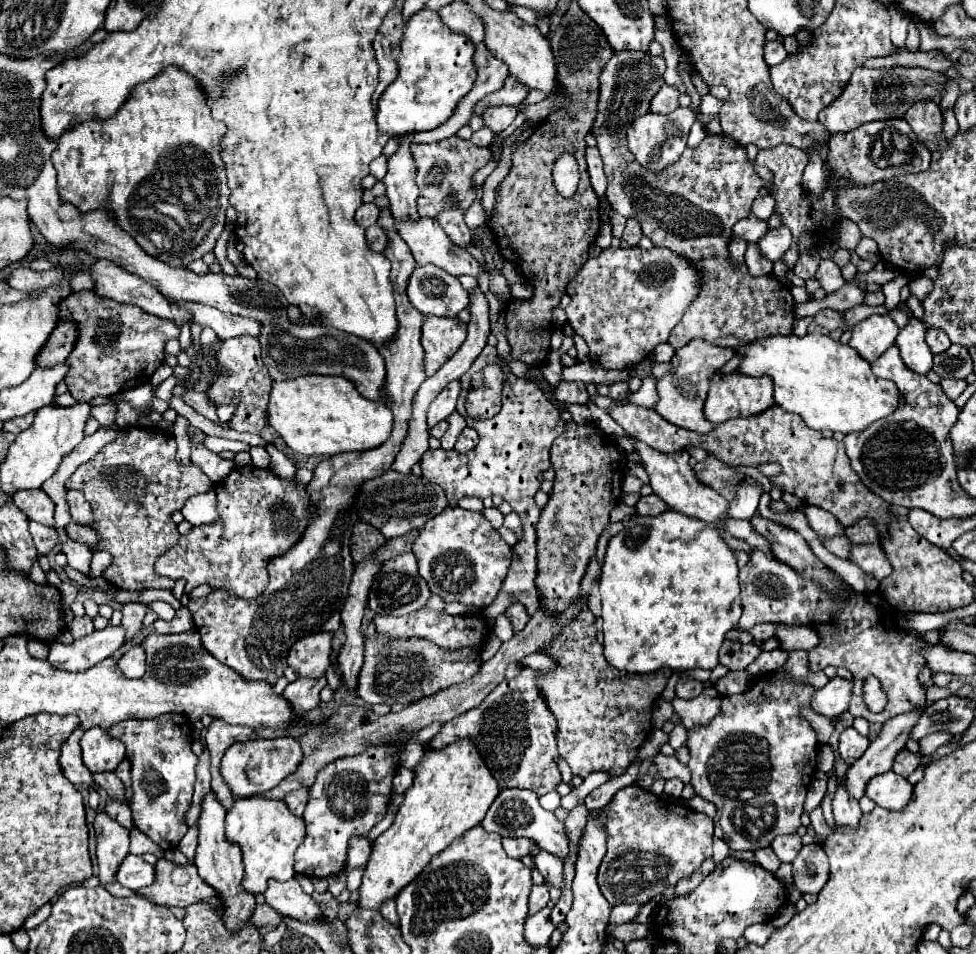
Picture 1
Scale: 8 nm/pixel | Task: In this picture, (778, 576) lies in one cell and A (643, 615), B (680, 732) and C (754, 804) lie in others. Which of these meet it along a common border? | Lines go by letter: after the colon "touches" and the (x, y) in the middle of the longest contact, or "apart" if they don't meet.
A: touches (739, 596)
B: apart
C: touches (808, 662)

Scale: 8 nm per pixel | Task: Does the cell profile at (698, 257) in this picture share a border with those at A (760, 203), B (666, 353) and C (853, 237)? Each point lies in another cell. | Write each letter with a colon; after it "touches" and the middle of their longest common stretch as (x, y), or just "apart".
A: touches (752, 203)
B: touches (671, 346)
C: apart

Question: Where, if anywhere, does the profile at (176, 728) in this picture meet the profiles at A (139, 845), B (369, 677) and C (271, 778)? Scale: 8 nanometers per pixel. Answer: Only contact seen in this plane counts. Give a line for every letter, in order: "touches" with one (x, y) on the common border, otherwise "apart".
A: touches (149, 838)
B: apart
C: apart

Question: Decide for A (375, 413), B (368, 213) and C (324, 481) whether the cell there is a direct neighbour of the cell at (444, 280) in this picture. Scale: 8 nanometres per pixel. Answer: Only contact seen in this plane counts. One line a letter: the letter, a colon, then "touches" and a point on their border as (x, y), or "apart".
A: apart
B: apart
C: touches (408, 296)

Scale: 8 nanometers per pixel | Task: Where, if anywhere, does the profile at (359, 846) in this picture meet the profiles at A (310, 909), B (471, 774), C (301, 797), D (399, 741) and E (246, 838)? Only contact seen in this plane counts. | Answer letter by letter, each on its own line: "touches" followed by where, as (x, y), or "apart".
A: apart
B: touches (369, 855)
C: apart
D: touches (348, 845)
E: apart

